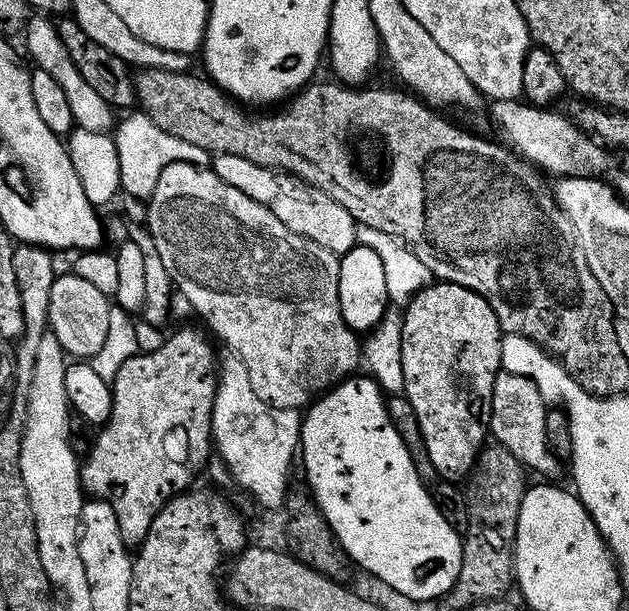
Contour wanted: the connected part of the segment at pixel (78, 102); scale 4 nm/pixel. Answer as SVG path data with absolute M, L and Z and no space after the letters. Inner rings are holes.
M34 17L27 21L24 31L26 50L30 53L31 60L35 62L33 65L37 69L48 72L56 80L56 83L60 84L64 97L68 99L68 104L72 107L72 116L74 117L74 124L77 129L100 132L101 134L107 133L115 125L115 111L106 103L104 96L98 95L84 81L84 76L80 76L80 72L76 72L76 64L72 64L72 56L68 52L68 48L64 48L64 40L60 40L57 25L49 17Z

